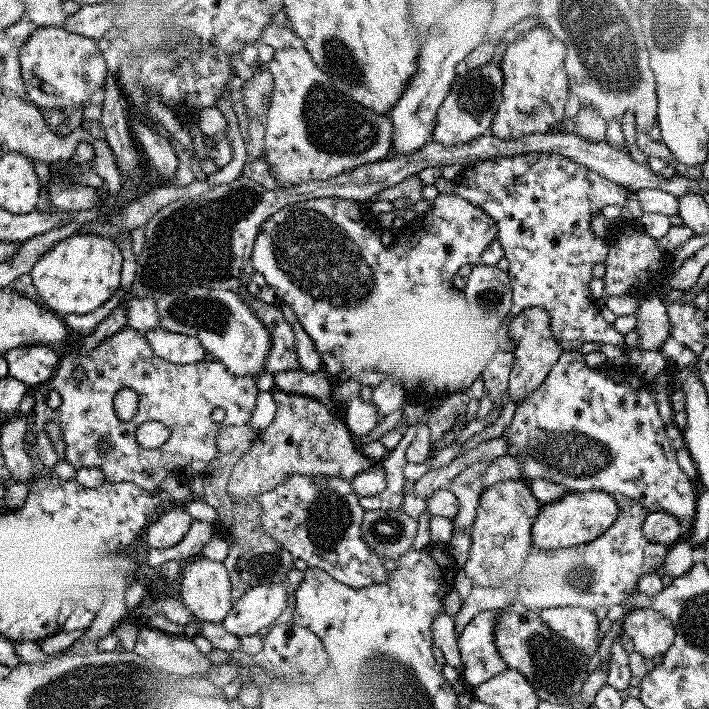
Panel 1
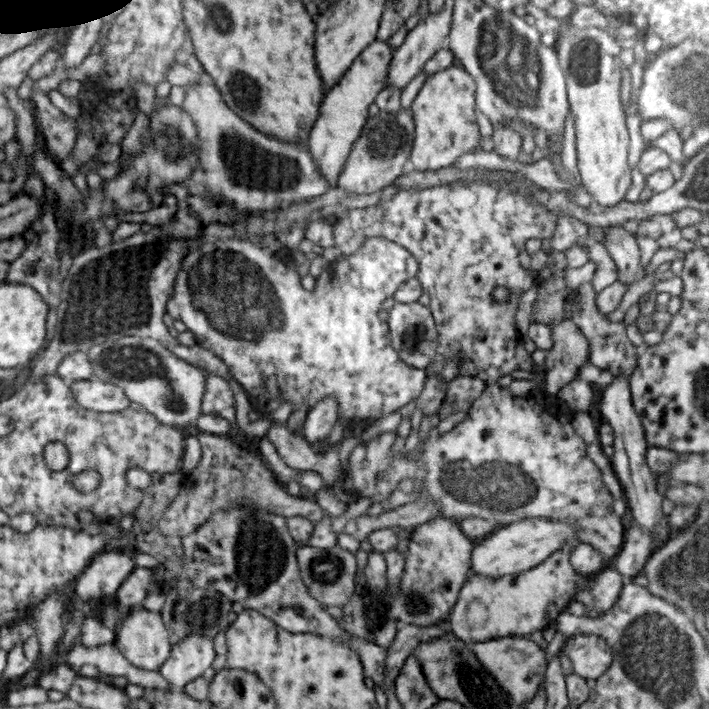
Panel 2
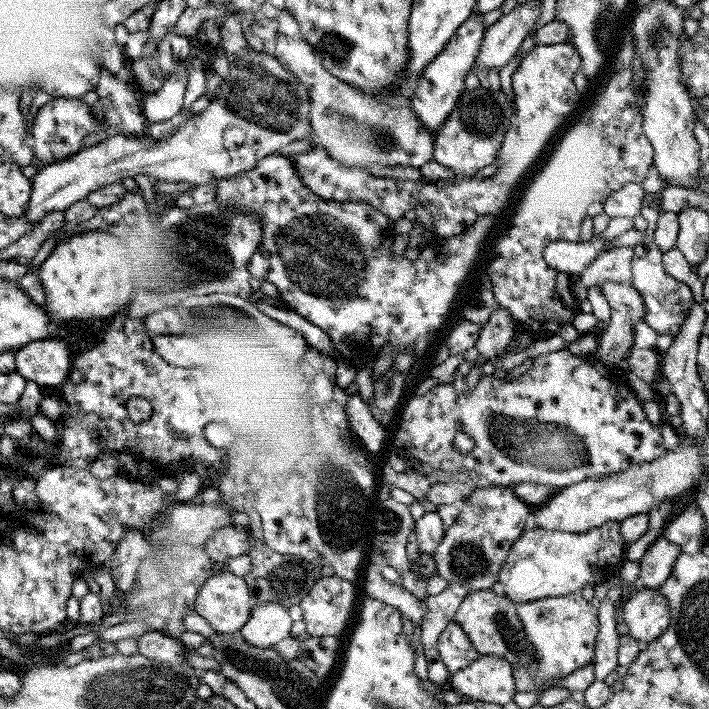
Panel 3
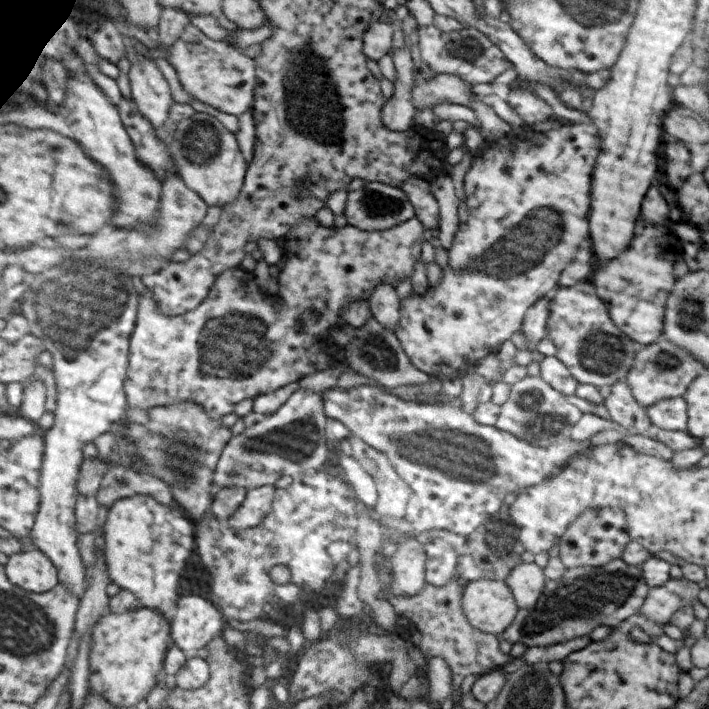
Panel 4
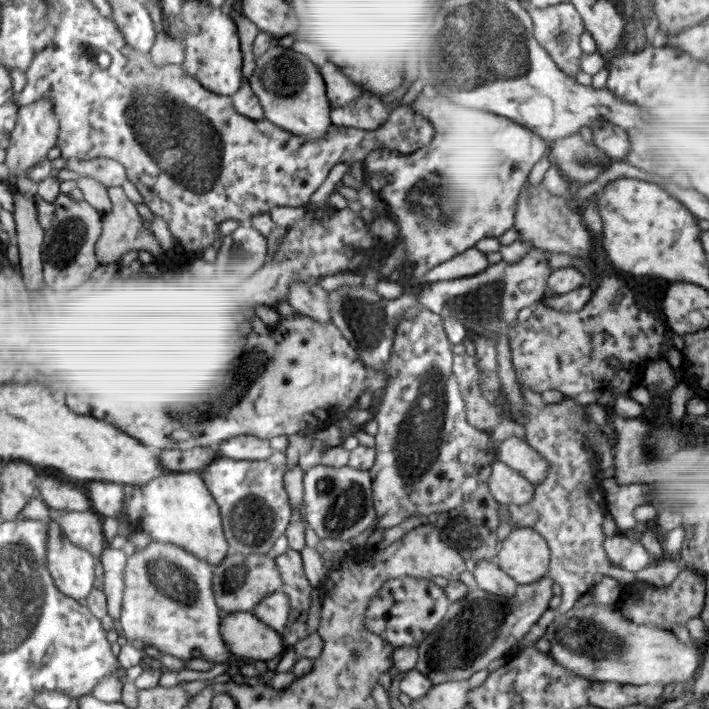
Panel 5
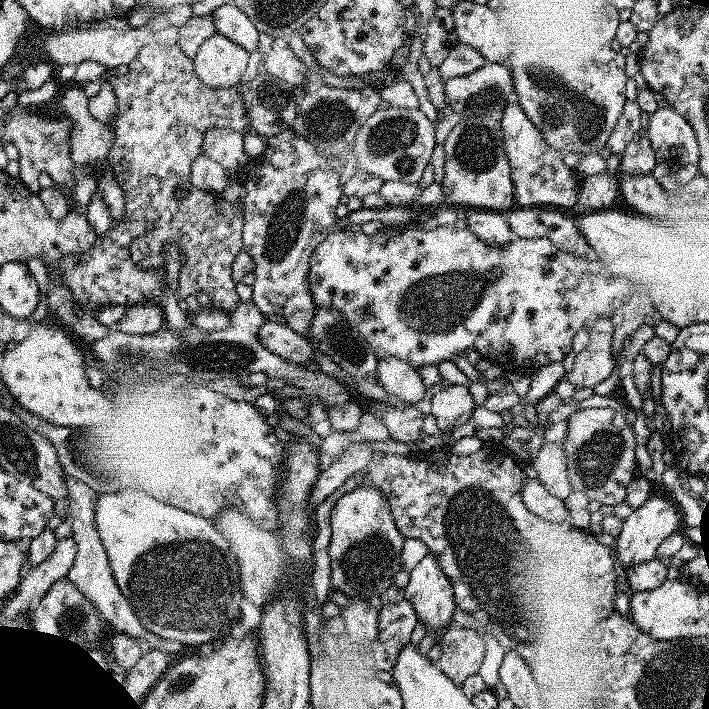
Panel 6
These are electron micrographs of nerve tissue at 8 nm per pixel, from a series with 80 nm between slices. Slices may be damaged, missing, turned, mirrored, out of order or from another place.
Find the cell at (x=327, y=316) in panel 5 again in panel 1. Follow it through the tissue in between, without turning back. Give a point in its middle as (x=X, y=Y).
(x=388, y=396)

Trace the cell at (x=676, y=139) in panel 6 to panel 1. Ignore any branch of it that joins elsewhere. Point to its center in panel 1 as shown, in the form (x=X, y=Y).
(x=652, y=634)

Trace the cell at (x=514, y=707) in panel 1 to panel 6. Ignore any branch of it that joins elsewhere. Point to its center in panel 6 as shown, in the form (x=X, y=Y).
(x=478, y=26)

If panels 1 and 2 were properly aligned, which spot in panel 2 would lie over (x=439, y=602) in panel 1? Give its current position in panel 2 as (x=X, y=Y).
(x=375, y=640)

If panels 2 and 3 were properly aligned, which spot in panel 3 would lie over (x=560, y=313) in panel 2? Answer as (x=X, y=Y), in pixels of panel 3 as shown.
(x=622, y=276)

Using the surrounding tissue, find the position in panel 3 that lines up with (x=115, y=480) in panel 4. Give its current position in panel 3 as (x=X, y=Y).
(x=129, y=216)

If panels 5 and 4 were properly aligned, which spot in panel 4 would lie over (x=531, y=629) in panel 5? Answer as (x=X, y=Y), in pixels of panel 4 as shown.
(x=550, y=648)

